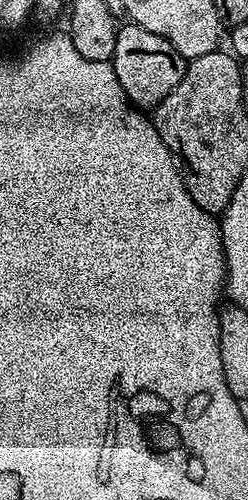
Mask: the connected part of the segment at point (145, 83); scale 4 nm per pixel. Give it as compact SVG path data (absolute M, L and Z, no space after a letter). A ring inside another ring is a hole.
M128 22L117 27L114 54L110 61L114 74L118 74L118 82L122 82L122 90L128 99L141 110L155 109L156 105L182 82L182 74L186 61L166 38L158 38L158 34L150 34L150 30L142 30L142 26Z

